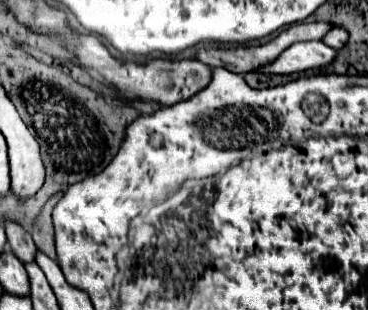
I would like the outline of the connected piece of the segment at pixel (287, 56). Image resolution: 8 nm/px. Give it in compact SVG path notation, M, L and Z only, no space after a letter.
M307 41L291 45L291 49L285 49L277 61L261 67L265 73L299 73L307 69L325 67L337 57L337 51L327 47L323 41Z

